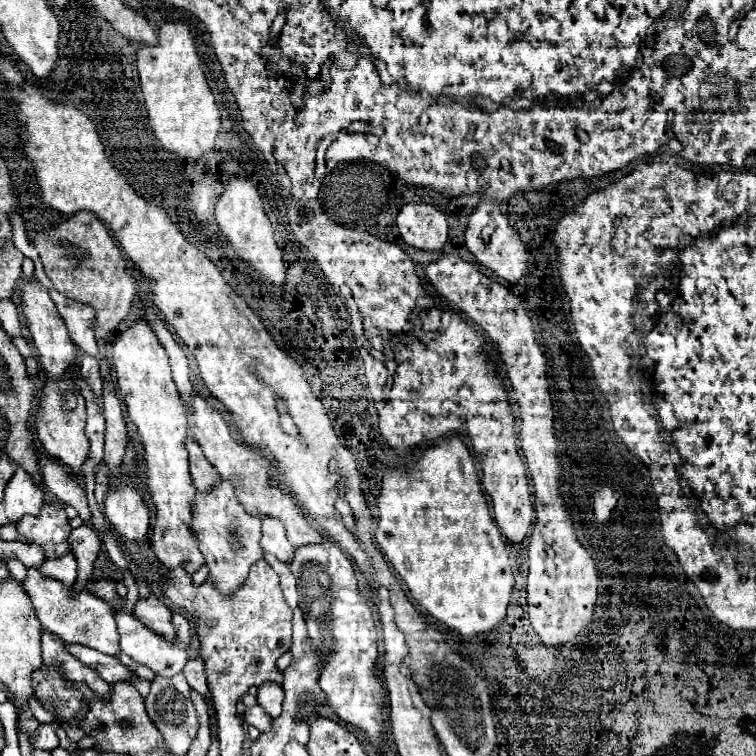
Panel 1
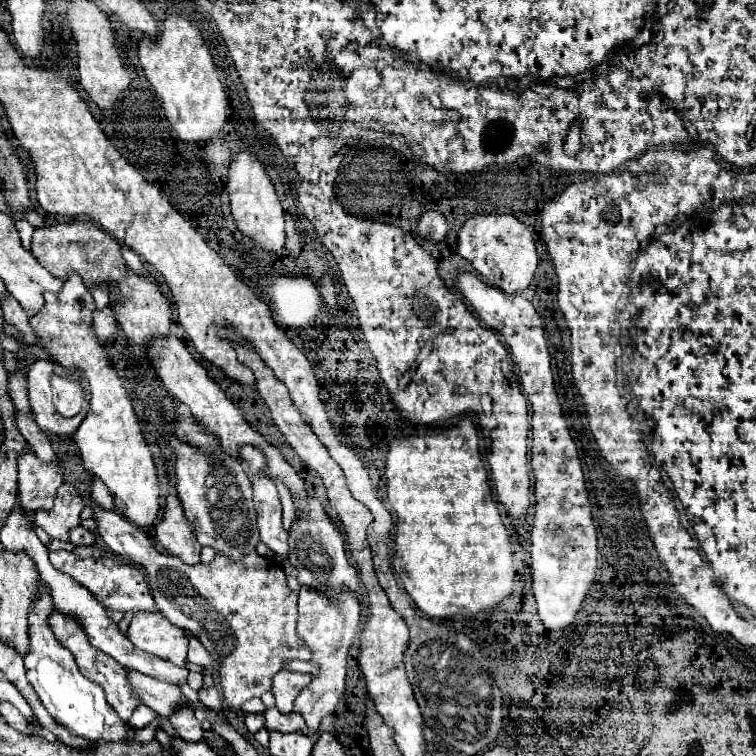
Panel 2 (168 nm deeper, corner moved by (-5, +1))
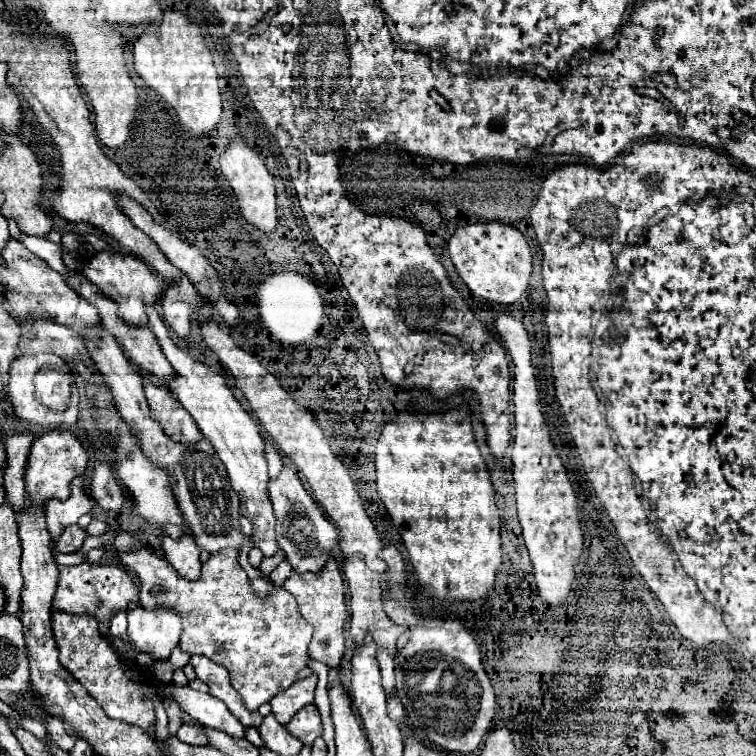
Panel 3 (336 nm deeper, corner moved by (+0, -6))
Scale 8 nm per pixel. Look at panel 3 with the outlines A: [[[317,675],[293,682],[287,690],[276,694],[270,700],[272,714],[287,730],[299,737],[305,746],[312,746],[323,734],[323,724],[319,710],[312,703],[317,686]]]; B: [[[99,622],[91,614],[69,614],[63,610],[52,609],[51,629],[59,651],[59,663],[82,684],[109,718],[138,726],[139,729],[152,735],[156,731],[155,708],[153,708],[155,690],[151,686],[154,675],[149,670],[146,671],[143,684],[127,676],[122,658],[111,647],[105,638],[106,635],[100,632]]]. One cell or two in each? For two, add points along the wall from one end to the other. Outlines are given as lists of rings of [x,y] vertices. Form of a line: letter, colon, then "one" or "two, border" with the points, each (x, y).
A: two, border (312, 703), (301, 707), (286, 725)
B: one

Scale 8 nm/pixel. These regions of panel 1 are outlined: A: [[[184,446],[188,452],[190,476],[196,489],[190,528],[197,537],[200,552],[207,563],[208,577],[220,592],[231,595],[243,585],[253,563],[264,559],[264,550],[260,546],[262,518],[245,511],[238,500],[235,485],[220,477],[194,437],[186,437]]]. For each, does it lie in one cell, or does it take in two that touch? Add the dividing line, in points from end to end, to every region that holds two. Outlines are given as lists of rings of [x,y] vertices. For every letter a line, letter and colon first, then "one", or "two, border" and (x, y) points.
A: two, border (221, 480), (218, 480), (207, 491), (196, 491)

